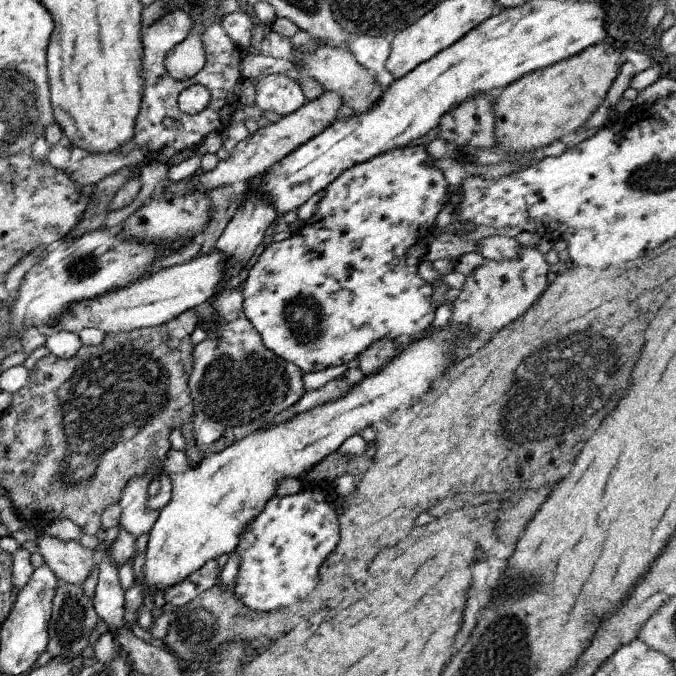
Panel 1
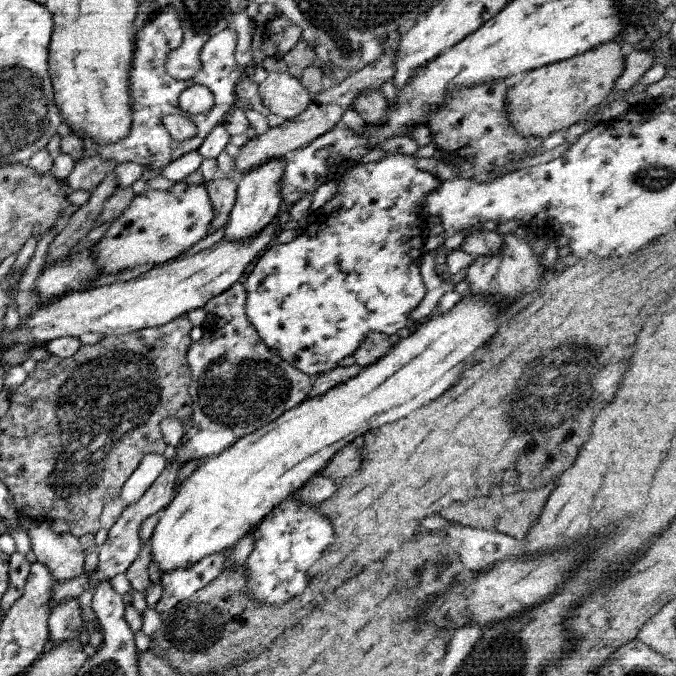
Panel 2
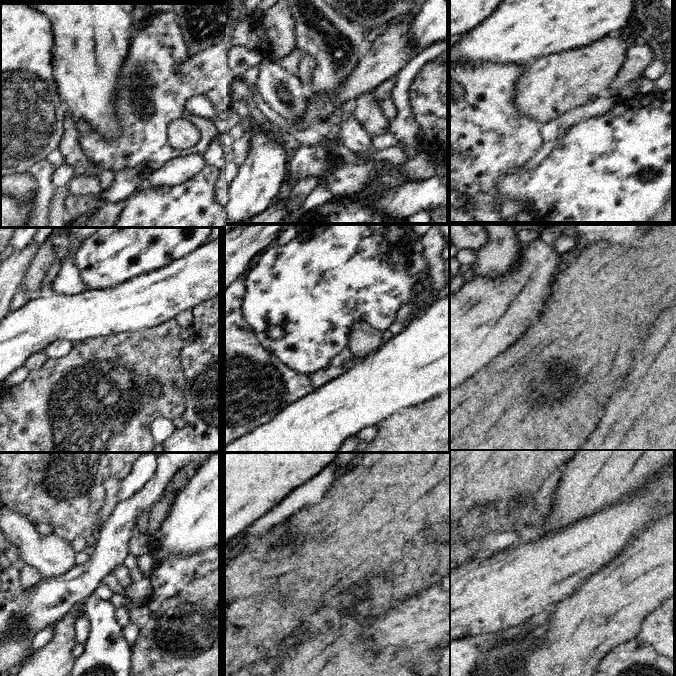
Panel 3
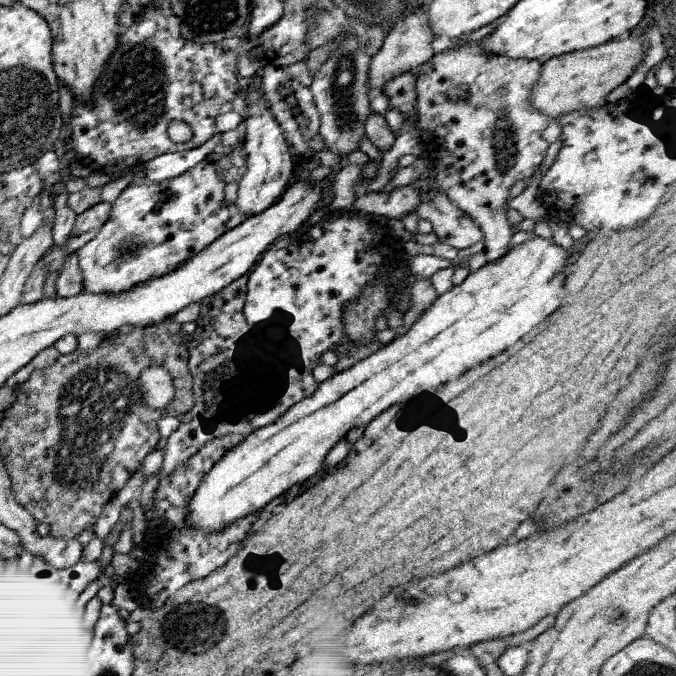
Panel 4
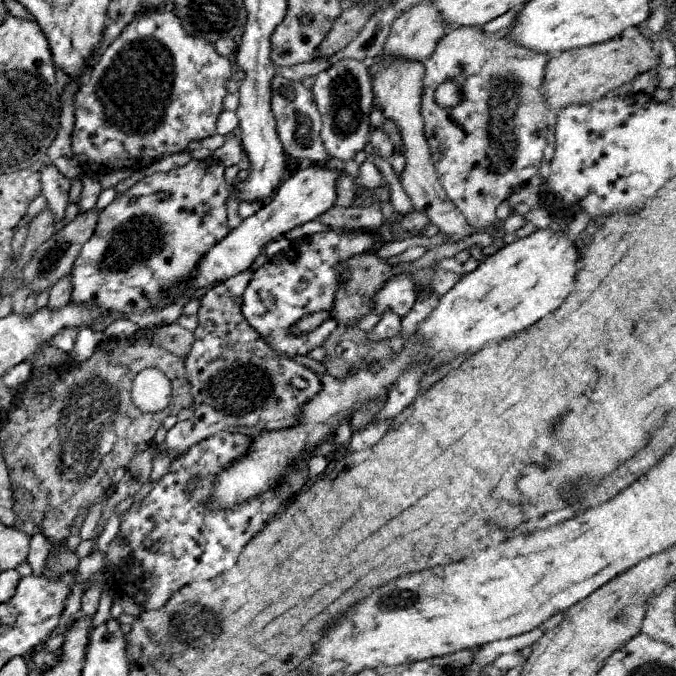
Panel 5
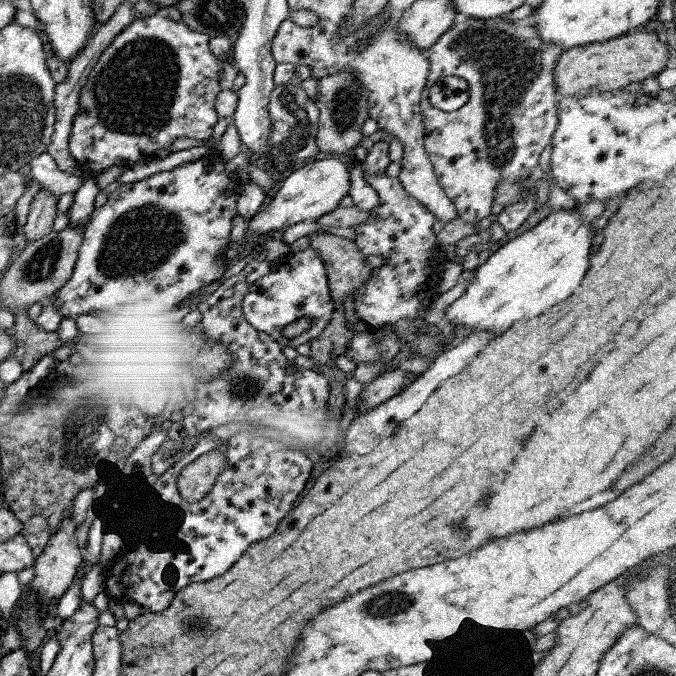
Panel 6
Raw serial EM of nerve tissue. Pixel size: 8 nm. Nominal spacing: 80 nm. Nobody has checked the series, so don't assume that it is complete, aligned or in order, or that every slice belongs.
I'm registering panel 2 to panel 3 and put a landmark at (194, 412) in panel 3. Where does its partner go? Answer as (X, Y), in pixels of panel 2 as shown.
(201, 409)

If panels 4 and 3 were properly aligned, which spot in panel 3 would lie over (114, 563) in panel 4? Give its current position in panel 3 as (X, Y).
(107, 566)

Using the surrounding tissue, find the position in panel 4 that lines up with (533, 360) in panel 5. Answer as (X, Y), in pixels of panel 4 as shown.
(533, 360)

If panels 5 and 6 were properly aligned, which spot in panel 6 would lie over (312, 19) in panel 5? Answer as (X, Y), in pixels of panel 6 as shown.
(312, 19)

